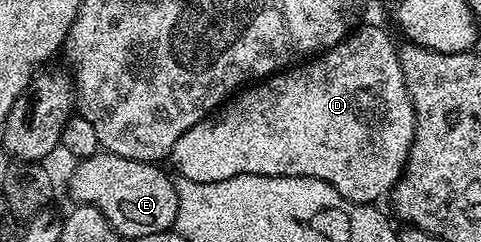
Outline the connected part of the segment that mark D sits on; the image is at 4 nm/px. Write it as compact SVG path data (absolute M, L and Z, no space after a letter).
M364 26L353 29L336 46L332 46L323 54L317 54L303 64L293 65L291 68L272 74L247 88L241 89L231 100L224 103L222 109L209 114L194 128L189 128L178 136L178 144L174 144L170 155L170 162L176 165L176 174L186 180L194 180L198 184L214 184L218 180L230 180L243 174L257 174L258 176L302 176L303 178L317 178L330 184L340 195L351 202L365 204L379 203L379 198L391 195L392 188L399 178L404 175L404 166L408 163L408 153L414 140L416 117L410 96L406 92L406 84L402 76L402 64L397 43L392 43L392 38L380 26Z

